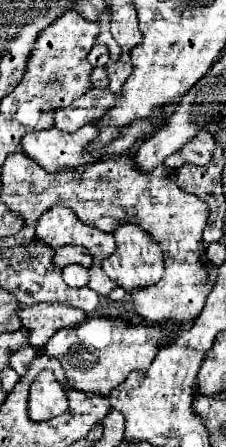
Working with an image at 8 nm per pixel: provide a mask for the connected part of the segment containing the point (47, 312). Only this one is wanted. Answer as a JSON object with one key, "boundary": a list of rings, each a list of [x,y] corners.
{"boundary":[[[41,302],[33,306],[19,306],[17,316],[23,328],[29,332],[29,346],[41,348],[61,328],[77,326],[85,320],[85,312],[69,308],[61,302]]]}

